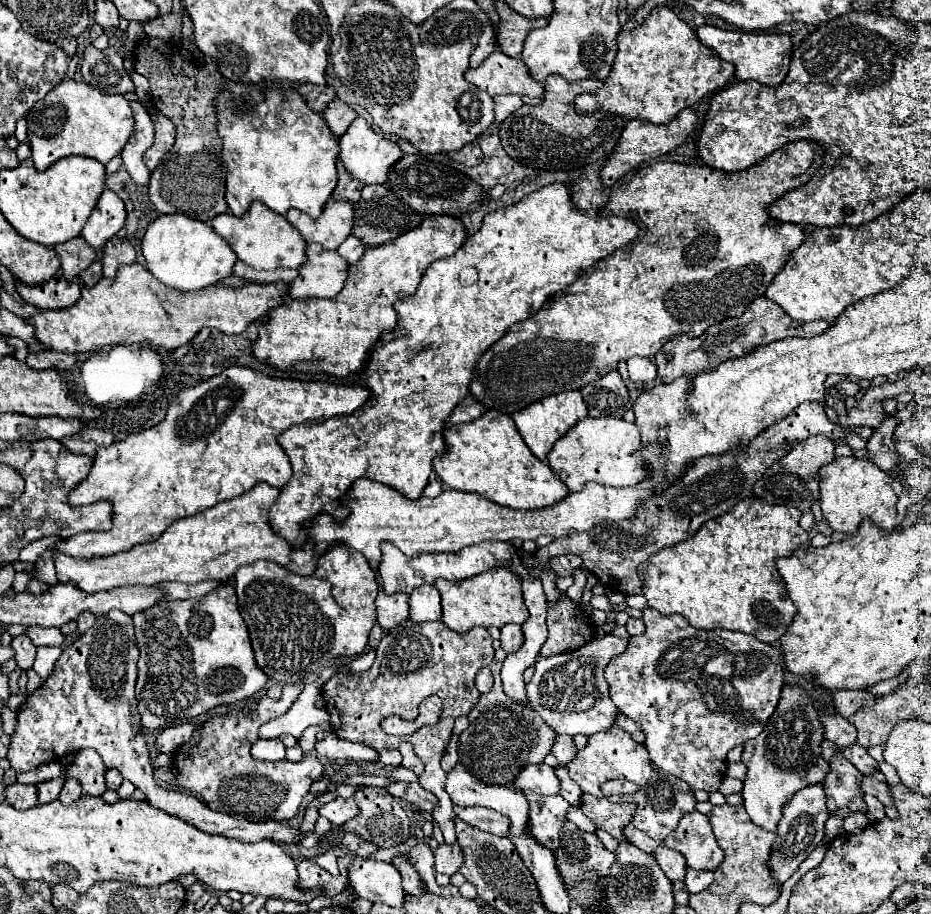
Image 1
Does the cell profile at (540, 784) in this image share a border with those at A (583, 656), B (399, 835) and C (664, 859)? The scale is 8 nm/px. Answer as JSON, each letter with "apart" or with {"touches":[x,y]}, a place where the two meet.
{"A":"apart","B":"apart","C":"apart"}

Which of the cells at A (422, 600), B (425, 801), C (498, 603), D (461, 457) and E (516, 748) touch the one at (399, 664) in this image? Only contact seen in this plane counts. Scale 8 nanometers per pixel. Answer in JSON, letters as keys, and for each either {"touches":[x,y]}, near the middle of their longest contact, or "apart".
{"A":{"touches":[423,621]},"B":{"touches":[431,792]},"C":{"touches":[462,632]},"D":"apart","E":{"touches":[474,704]}}

